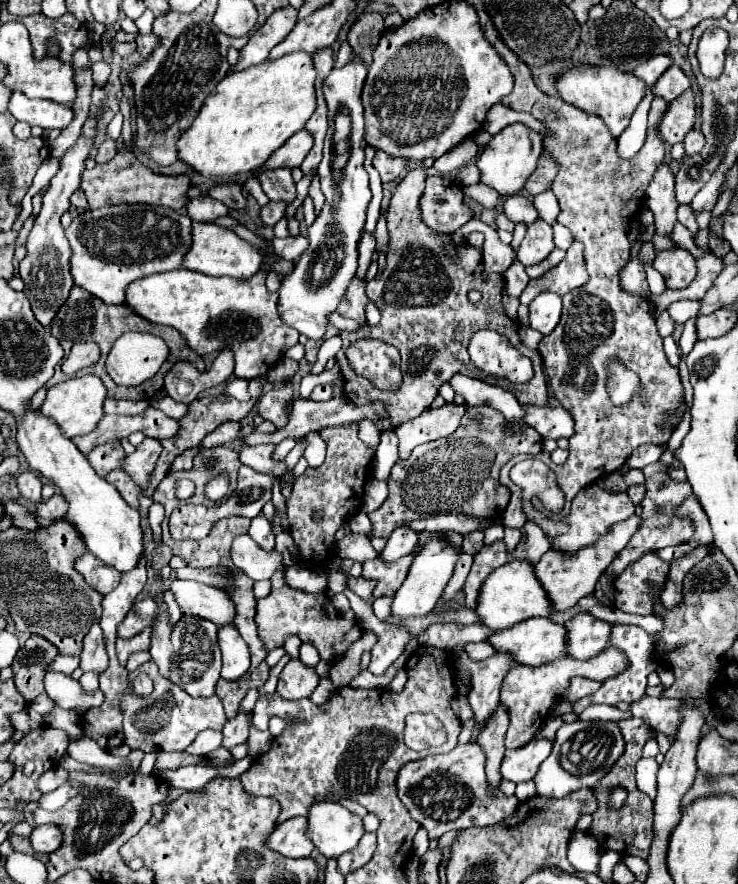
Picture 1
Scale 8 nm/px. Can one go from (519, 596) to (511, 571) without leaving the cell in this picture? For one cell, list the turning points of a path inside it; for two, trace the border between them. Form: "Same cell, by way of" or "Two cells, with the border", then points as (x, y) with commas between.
Same cell, by way of (516, 584)

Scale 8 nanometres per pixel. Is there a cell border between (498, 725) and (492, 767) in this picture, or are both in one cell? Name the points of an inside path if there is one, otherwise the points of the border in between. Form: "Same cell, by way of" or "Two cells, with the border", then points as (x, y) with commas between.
Same cell, by way of (499, 746)

